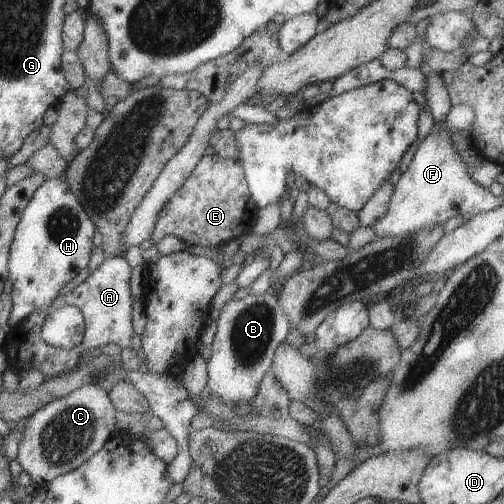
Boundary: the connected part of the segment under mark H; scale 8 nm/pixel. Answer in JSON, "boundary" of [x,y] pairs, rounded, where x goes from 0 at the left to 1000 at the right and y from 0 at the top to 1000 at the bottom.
{"boundary":[[[87,357],[63,385],[34,442],[14,512],[22,556],[20,647],[65,617],[93,617],[117,575],[173,528],[190,452],[127,357]]]}

